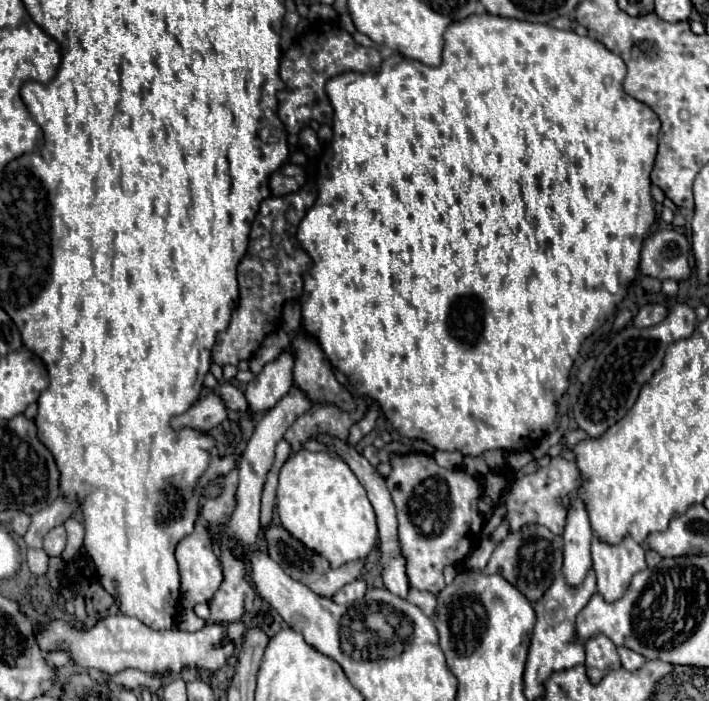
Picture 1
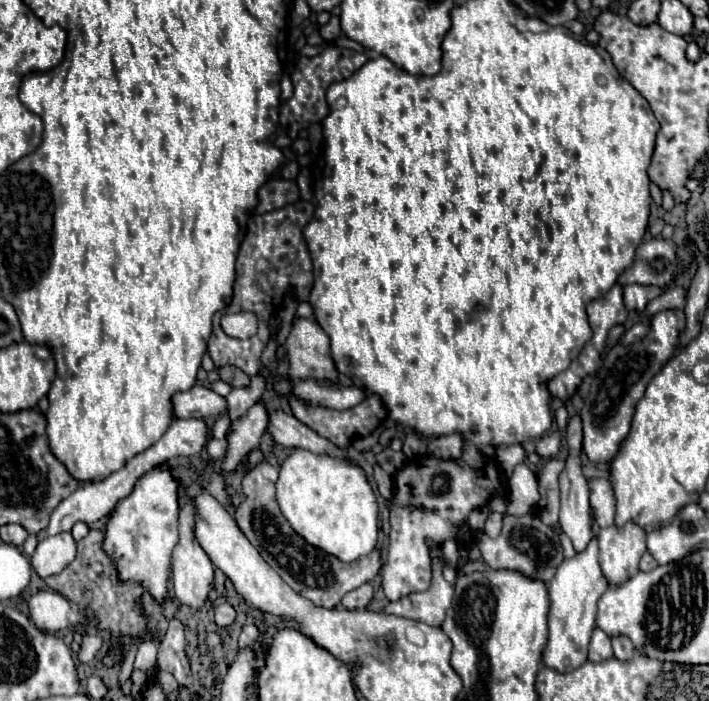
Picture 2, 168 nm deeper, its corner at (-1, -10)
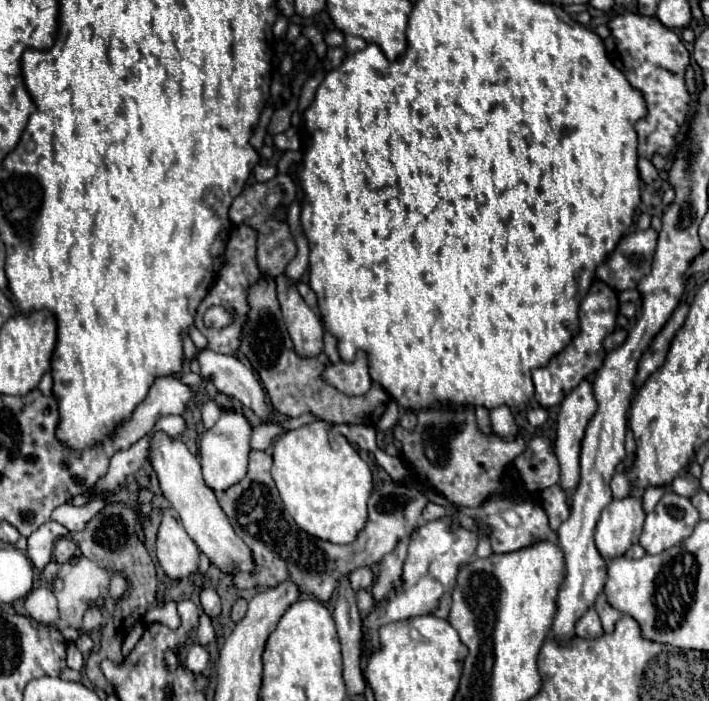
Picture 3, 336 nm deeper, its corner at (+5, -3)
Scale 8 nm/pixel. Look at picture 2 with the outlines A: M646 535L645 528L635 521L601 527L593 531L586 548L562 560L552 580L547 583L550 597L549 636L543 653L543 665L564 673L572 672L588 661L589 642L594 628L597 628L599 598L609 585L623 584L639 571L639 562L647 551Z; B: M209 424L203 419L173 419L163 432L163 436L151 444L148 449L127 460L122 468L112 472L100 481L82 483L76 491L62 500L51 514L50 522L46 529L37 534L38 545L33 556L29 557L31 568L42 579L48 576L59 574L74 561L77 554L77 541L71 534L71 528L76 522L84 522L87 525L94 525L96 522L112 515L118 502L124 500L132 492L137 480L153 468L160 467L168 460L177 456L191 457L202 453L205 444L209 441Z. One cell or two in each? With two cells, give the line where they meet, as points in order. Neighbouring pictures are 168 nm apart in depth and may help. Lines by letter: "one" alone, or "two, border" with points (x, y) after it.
A: two, border (597, 530), (597, 559), (600, 569), (609, 584)
B: two, border (70, 531), (60, 531), (54, 535), (47, 535), (39, 541)

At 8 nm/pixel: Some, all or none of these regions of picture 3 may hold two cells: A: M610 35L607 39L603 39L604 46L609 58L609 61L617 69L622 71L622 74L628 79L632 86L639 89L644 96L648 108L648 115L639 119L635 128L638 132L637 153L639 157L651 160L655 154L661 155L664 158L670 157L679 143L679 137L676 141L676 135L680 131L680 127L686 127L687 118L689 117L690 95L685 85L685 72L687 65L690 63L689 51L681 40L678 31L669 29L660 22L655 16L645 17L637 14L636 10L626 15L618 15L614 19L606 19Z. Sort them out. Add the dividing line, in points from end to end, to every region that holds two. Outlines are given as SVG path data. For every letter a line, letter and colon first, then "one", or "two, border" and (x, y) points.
A: one

